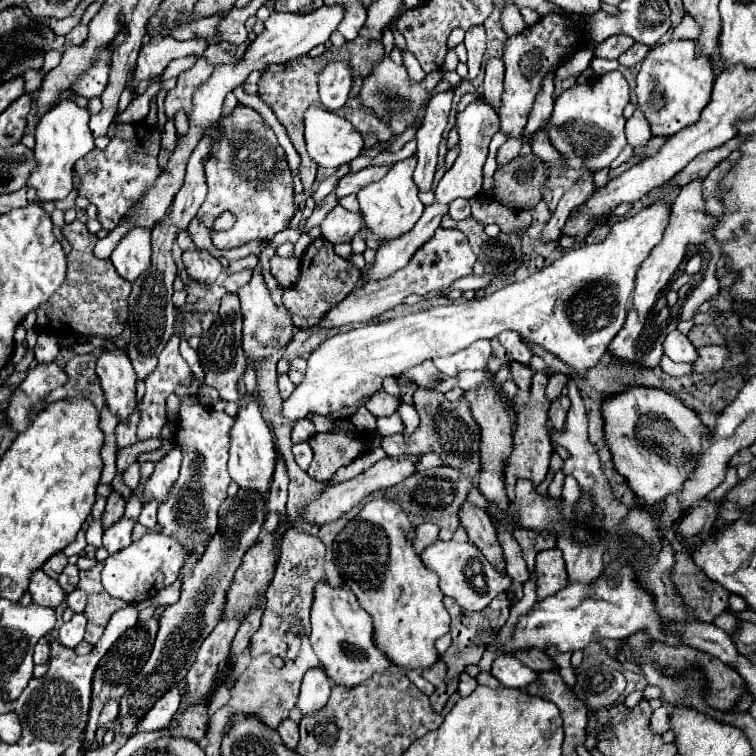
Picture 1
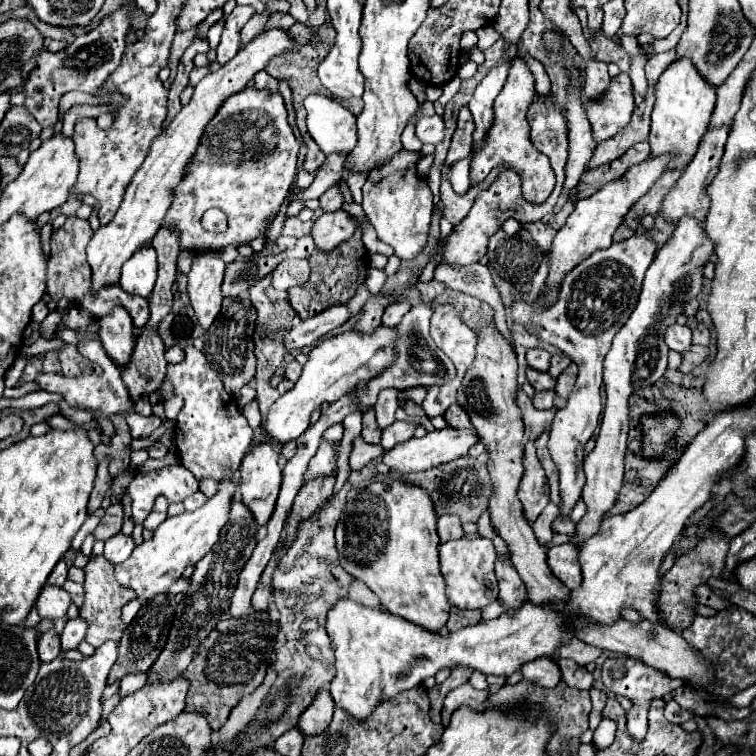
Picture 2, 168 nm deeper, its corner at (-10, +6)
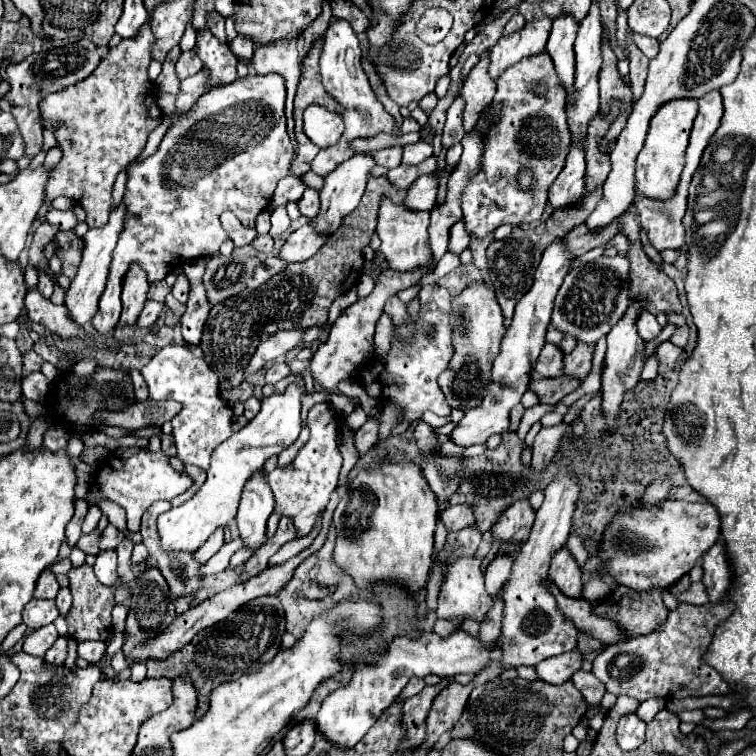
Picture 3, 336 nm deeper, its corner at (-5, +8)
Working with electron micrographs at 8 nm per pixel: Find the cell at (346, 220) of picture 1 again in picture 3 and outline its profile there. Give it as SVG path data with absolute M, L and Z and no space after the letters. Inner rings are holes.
M310 223L302 225L300 229L296 229L286 243L282 245L282 249L278 251L278 259L286 261L286 263L296 263L296 261L306 261L312 255L316 255L316 251L326 243L326 237L318 235L314 231L314 227L310 227Z

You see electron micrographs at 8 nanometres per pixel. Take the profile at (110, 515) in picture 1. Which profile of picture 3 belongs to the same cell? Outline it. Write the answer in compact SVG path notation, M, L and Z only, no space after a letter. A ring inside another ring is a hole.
M94 529L92 533L88 533L88 535L82 535L80 539L78 539L78 543L76 543L76 547L78 549L82 549L86 555L98 555L98 541L100 541L100 533L98 533L98 529Z

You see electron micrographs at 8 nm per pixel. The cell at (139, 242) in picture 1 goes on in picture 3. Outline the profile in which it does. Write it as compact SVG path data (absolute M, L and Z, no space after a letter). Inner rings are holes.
M132 265L130 273L124 279L122 289L122 319L120 319L122 325L126 327L136 325L136 319L146 303L146 293L148 293L146 273L138 265Z

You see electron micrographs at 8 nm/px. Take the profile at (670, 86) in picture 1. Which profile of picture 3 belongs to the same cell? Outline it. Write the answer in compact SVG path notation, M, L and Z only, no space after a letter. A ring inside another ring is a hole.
M676 99L658 109L658 113L650 121L648 137L636 159L636 191L642 197L666 201L674 195L680 173L684 167L684 153L688 147L688 137L692 129L692 121L698 113L698 101L694 99Z

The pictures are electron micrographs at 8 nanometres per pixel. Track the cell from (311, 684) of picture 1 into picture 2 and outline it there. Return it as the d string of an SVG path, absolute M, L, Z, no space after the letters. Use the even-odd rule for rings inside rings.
M321 689L319 697L315 697L315 701L303 711L299 719L301 731L305 735L315 735L327 729L333 717L333 709L335 709L335 703L331 701L331 693L327 693L327 689Z

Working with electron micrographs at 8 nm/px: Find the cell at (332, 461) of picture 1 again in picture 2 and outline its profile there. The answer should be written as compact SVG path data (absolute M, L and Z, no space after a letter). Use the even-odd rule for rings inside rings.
M337 471L331 473L331 477L323 477L323 481L307 481L297 497L295 497L295 503L291 507L291 513L289 513L289 521L285 525L285 531L287 531L287 541L285 541L285 549L293 543L295 539L295 529L297 529L297 523L311 517L315 511L319 511L323 507L323 503L327 501L329 495L333 495L333 487L335 487L335 481L337 481Z

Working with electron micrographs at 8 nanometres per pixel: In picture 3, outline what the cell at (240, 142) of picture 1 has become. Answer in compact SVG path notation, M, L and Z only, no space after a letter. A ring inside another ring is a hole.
M278 73L238 77L234 83L210 87L196 101L196 105L186 115L182 115L182 119L174 123L174 127L166 131L154 155L134 161L126 167L128 181L124 203L128 213L110 265L108 283L100 297L98 313L92 319L92 327L96 331L104 335L110 335L114 331L122 311L122 281L132 263L138 263L146 271L148 283L156 283L162 281L182 261L218 253L220 245L228 239L226 231L220 225L220 215L224 211L232 211L246 227L254 227L258 213L270 205L278 181L288 175L290 163L294 159L294 145L286 133L284 99L284 77L280 77Z

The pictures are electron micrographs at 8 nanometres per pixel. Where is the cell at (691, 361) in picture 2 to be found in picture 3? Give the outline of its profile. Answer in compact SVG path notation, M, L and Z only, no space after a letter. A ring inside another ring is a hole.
M670 341L660 343L660 347L656 349L656 357L658 357L658 371L660 371L660 373L670 371L670 369L674 367L674 361L680 357L680 353L682 353L682 349L680 349L680 347L676 347L676 345L672 345Z

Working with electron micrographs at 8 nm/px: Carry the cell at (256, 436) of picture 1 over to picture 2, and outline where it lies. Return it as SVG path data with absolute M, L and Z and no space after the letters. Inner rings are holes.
M269 441L251 445L241 463L239 493L253 511L257 525L265 525L275 509L281 485L279 451Z

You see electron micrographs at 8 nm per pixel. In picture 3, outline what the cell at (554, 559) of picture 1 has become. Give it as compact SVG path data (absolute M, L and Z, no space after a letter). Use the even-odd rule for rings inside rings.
M566 547L552 557L550 579L566 597L578 599L582 595L582 571Z

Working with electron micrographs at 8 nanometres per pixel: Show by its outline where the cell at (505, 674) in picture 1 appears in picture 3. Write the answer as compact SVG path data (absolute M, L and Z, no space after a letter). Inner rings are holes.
M568 651L538 663L536 673L542 681L560 685L570 681L570 675L574 675L574 671L580 671L580 667L582 667L582 655L578 651Z

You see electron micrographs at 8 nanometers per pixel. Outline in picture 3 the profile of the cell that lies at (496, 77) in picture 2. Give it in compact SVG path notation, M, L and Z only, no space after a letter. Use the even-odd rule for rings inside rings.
M538 17L528 21L520 31L504 35L494 47L492 47L492 63L490 63L490 75L496 79L506 67L518 63L524 57L538 55L546 47L546 39L550 35L552 19L550 17Z

